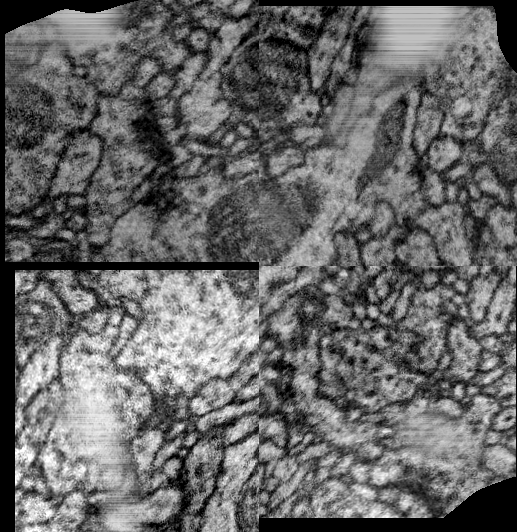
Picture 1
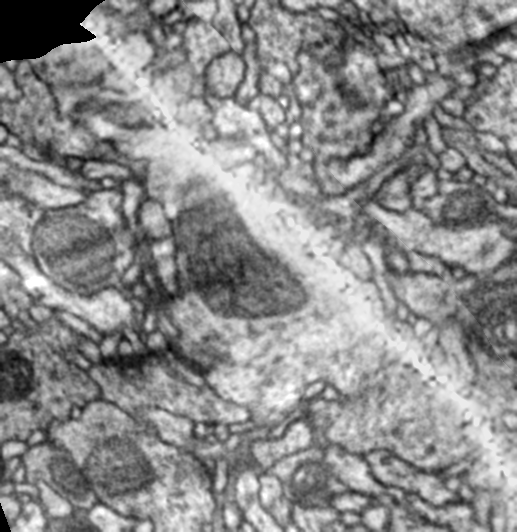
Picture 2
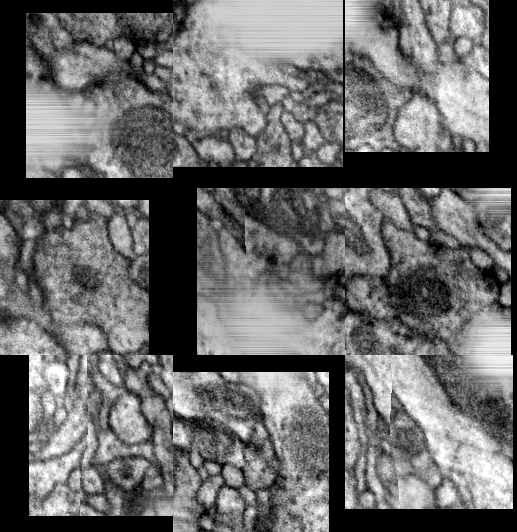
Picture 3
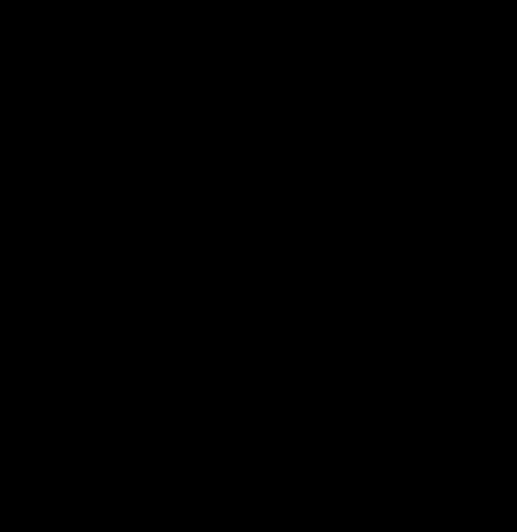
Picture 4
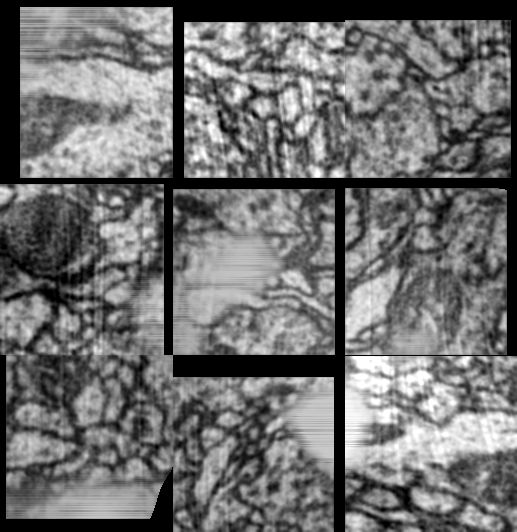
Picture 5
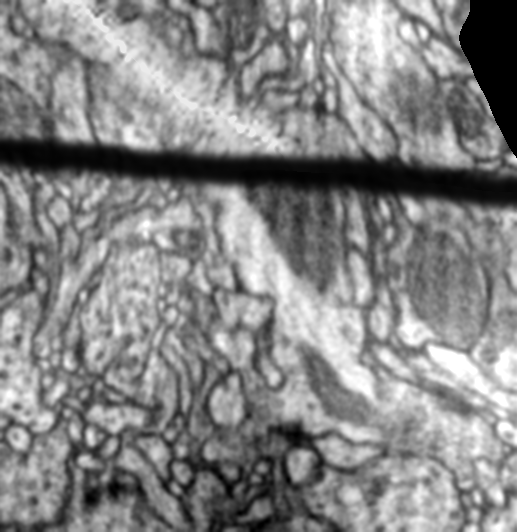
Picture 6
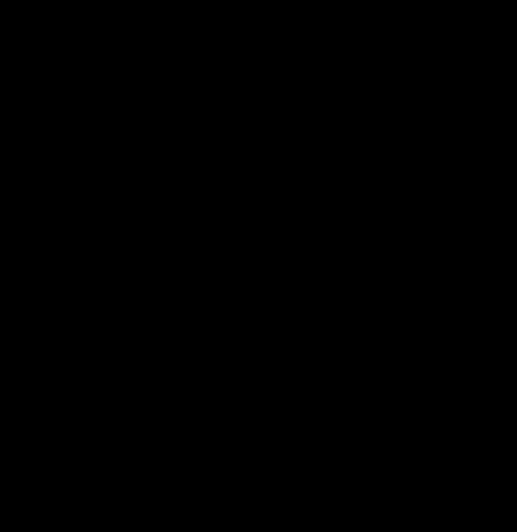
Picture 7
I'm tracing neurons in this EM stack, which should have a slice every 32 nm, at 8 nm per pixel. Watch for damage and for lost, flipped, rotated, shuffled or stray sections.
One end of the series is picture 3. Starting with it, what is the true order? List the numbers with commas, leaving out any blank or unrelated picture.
3, 5, 6, 1, 2

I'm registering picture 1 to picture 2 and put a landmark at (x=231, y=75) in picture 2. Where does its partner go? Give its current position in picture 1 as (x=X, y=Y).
(x=416, y=259)

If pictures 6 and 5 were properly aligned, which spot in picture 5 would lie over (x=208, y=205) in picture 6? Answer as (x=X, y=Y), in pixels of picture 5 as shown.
(x=50, y=61)

